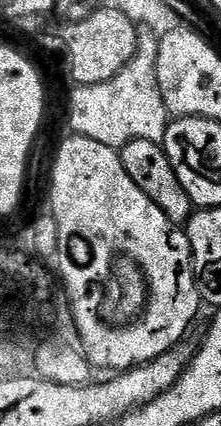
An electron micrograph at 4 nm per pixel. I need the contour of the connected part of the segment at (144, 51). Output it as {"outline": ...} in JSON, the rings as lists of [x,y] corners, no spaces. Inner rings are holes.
{"outline":[[[139,31],[136,54],[116,78],[99,84],[83,84],[75,87],[70,96],[70,129],[76,136],[92,138],[92,142],[104,142],[104,146],[121,150],[128,142],[147,140],[162,144],[166,128],[172,119],[164,106],[164,94],[160,94],[160,82],[156,78],[156,62],[160,54],[160,36],[156,32]]]}

